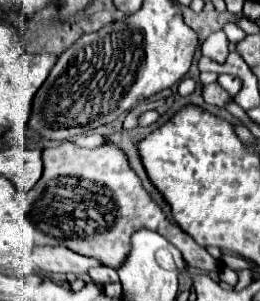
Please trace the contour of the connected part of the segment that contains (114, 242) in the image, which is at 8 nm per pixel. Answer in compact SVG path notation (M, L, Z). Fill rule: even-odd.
M61 142L59 146L45 148L43 150L43 176L33 186L33 190L27 192L27 200L31 204L31 222L37 228L35 232L37 244L63 244L65 248L77 254L91 256L111 268L119 268L129 252L131 234L139 228L151 228L151 230L159 230L161 235L180 250L187 266L199 268L205 272L211 272L219 266L219 262L203 246L199 246L176 223L167 220L161 206L151 198L151 194L143 188L141 178L129 166L127 154L115 144L107 144L101 148L81 148L75 142Z

